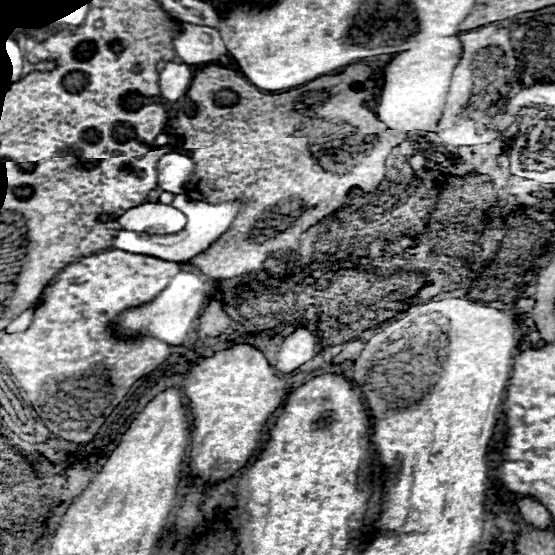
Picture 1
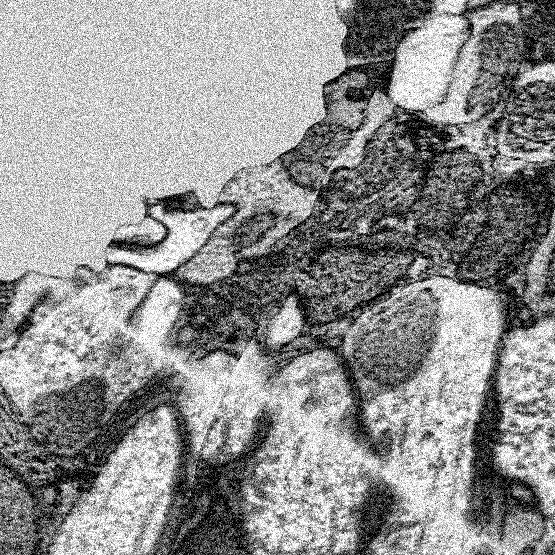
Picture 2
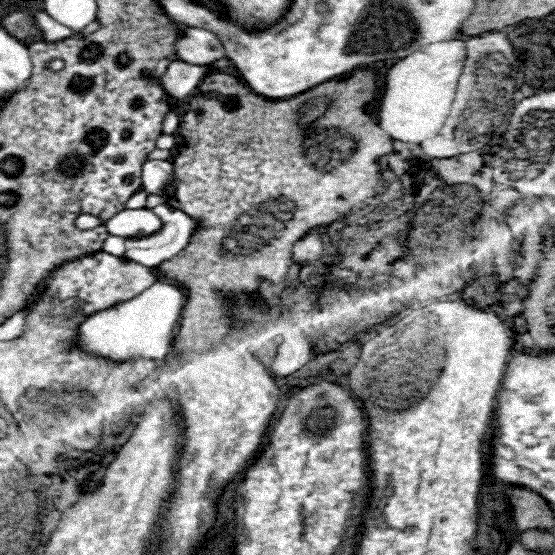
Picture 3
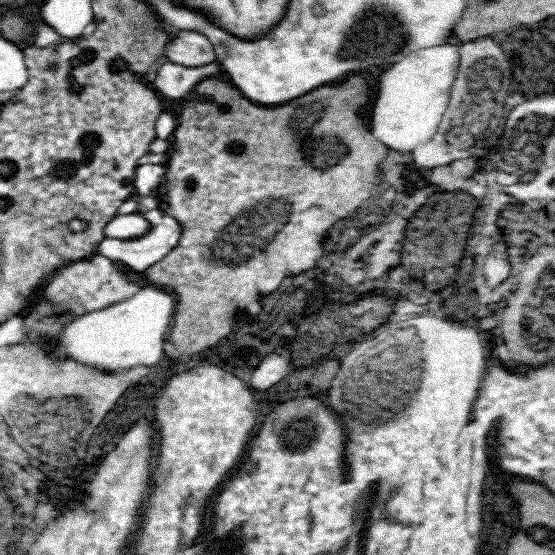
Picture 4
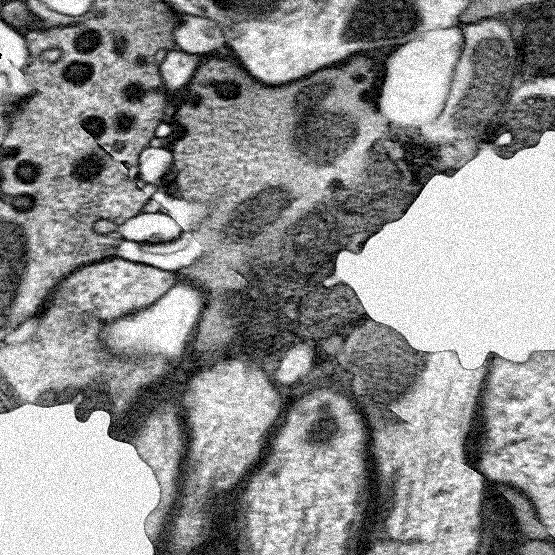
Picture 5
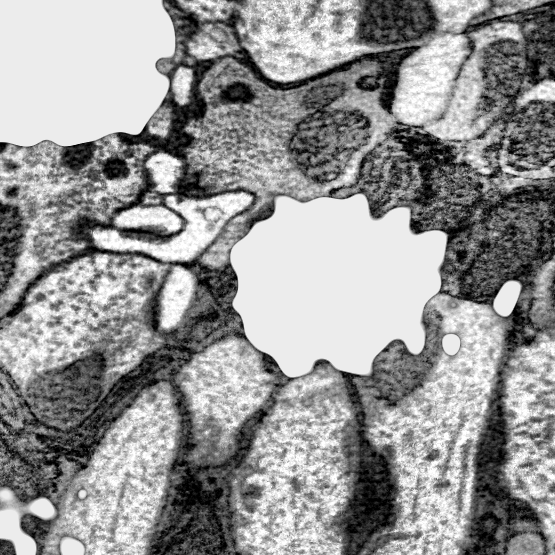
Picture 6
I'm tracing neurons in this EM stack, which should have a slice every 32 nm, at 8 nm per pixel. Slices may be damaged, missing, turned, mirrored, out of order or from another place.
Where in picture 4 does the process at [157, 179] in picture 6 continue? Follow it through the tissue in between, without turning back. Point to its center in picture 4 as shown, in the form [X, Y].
[149, 178]

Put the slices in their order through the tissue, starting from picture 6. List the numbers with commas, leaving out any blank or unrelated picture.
6, 2, 1, 5, 3, 4

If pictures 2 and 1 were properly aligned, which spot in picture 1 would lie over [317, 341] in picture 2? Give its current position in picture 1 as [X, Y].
[330, 360]

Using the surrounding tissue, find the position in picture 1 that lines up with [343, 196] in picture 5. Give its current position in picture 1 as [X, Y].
[363, 203]

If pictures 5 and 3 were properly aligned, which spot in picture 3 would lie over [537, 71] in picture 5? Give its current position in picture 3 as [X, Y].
[539, 82]

